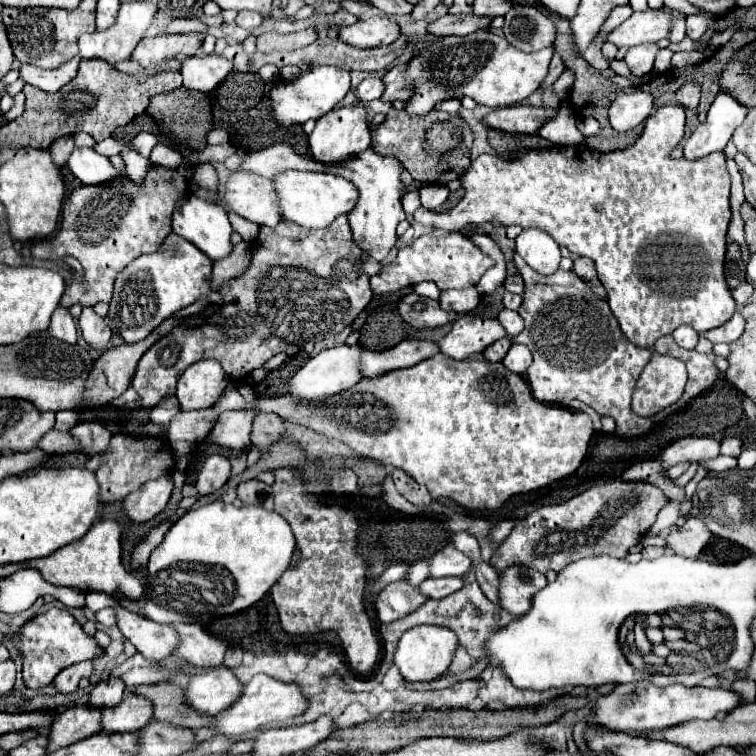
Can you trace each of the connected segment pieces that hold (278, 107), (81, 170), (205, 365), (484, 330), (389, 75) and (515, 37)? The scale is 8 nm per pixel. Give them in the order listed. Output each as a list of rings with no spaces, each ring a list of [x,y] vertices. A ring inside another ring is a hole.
[[[315,67],[301,77],[273,87],[271,99],[275,109],[275,119],[279,125],[289,127],[293,123],[305,123],[307,119],[319,119],[325,113],[329,113],[349,91],[349,73],[345,69],[337,67]]]
[[[73,149],[67,159],[67,169],[73,177],[77,177],[85,185],[97,185],[119,177],[121,173],[115,171],[111,161],[93,149]]]
[[[201,359],[189,365],[177,381],[177,399],[183,411],[205,409],[215,405],[225,389],[227,373],[215,359]]]
[[[463,315],[453,323],[453,329],[435,343],[443,355],[451,359],[467,359],[501,337],[505,337],[505,329],[497,319]]]
[[[397,65],[397,67],[393,67],[391,71],[385,73],[385,77],[383,77],[385,91],[383,91],[383,95],[381,95],[381,101],[393,103],[393,101],[405,101],[405,97],[411,97],[411,95],[409,95],[411,89],[409,89],[409,85],[405,83],[403,73],[405,73],[405,65],[401,65],[401,67]]]
[[[515,3],[509,13],[505,13],[503,33],[511,45],[525,53],[551,47],[555,41],[553,21],[535,7],[519,3]]]

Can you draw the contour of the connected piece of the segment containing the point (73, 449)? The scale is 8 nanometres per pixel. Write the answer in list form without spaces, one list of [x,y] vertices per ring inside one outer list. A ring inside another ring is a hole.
[[[51,429],[39,441],[39,449],[43,449],[45,453],[81,453],[81,443],[69,433]]]

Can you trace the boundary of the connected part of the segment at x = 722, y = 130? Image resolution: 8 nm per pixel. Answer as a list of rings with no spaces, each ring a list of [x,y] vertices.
[[[719,91],[719,95],[715,97],[707,111],[705,123],[701,123],[687,139],[683,147],[685,159],[697,161],[701,157],[707,157],[709,153],[723,151],[733,131],[743,123],[747,111],[749,109],[737,103],[731,95]]]

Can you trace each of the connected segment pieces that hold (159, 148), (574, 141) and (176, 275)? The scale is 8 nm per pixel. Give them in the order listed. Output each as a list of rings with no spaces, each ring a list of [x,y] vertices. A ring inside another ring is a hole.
[[[155,145],[149,161],[153,165],[165,165],[165,167],[173,167],[173,165],[181,165],[183,163],[183,155],[179,155],[175,149],[167,147],[167,145]]]
[[[561,103],[557,107],[555,117],[543,123],[537,135],[551,141],[553,145],[579,145],[583,141],[583,135],[575,123],[575,115],[567,103]]]
[[[171,233],[159,251],[141,255],[131,261],[115,279],[113,299],[109,303],[109,319],[117,327],[125,343],[143,341],[157,325],[177,311],[189,307],[201,297],[209,297],[211,303],[222,305],[223,299],[218,292],[209,289],[213,263],[205,257],[193,243]]]

